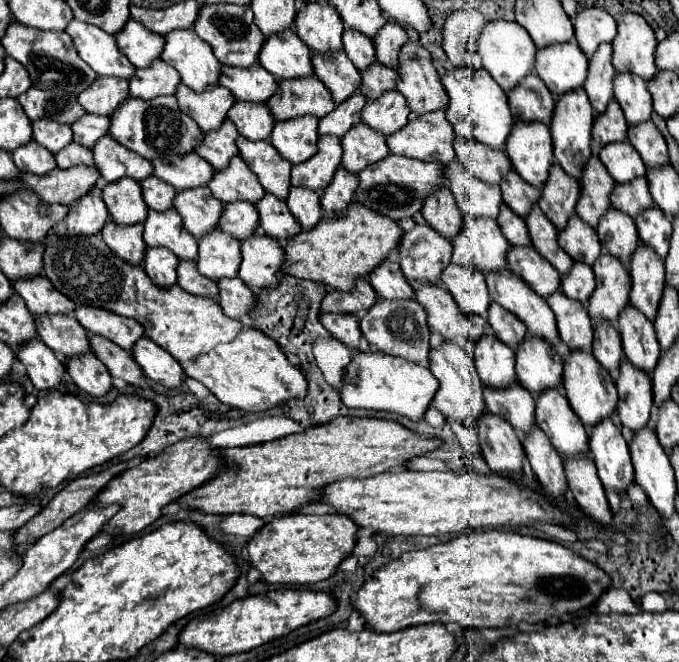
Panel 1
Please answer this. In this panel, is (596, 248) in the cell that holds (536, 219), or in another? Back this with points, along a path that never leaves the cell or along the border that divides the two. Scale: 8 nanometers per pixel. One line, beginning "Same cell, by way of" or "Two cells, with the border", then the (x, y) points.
Two cells, with the border (559, 232), (558, 243), (560, 244), (560, 247), (564, 249), (564, 251), (568, 253), (568, 255), (575, 262)

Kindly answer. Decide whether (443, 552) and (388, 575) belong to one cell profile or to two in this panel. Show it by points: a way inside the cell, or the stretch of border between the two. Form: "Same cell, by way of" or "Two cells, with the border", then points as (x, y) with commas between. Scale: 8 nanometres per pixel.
Same cell, by way of (439, 550), (427, 559)

